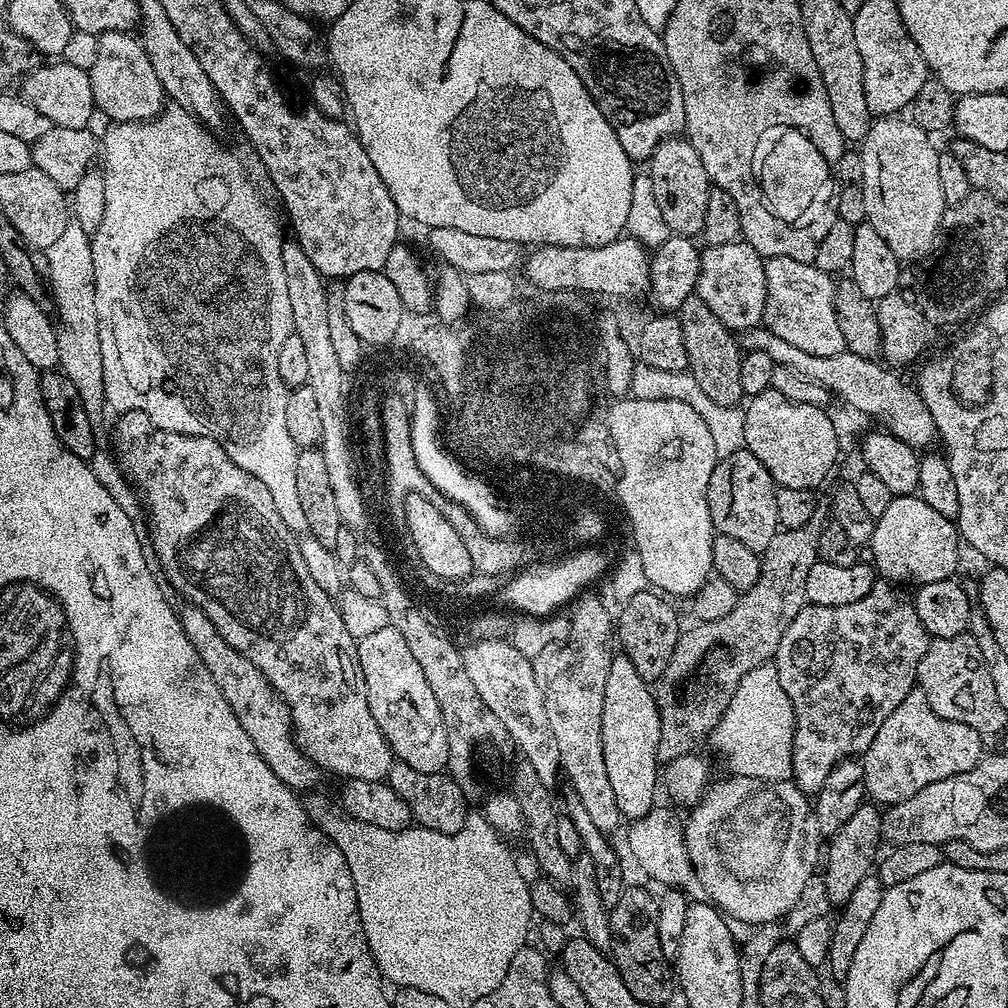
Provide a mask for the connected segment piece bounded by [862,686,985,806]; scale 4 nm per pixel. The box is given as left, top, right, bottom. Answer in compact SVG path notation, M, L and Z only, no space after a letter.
M919 686L912 688L910 694L906 694L906 698L898 702L898 707L890 713L890 718L882 722L882 730L874 734L874 742L870 742L863 757L864 790L867 799L880 806L906 802L906 798L914 798L918 790L930 786L930 782L942 782L942 778L966 774L966 770L974 770L976 763L982 759L982 753L985 751L983 743L985 744L985 741L978 730L970 730L970 726L962 722L950 722L950 718L934 714L926 694L922 694Z

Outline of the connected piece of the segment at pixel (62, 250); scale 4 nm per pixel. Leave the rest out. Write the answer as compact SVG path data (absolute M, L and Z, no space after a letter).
M70 220L58 240L45 249L47 265L50 266L49 288L53 305L69 332L61 333L58 370L78 388L82 404L91 424L101 427L104 414L108 412L102 374L101 338L98 330L98 309L95 305L94 260L91 235L74 220Z

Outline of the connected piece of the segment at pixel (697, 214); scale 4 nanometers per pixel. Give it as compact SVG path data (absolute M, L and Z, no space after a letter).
M669 138L657 146L648 166L646 175L654 182L654 198L658 201L669 233L674 236L699 237L706 222L706 198L710 181L702 166L702 158L698 158L698 150L694 150L687 138Z

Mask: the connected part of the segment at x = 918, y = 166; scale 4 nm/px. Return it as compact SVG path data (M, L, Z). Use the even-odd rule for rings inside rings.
M897 114L873 119L868 133L858 144L862 158L862 190L866 194L866 222L874 226L874 230L878 230L880 237L886 241L886 246L894 250L896 259L901 262L916 262L927 256L936 242L936 235L940 233L946 205L938 179L938 158L941 153L932 145L932 140L933 137L912 123L911 119Z

